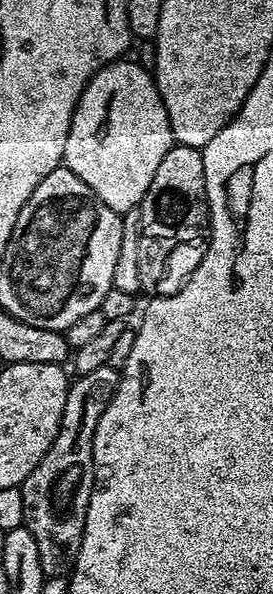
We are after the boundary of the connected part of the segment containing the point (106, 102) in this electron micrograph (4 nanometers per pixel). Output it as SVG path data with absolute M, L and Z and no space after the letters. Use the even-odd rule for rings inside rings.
M118 60L101 67L87 88L83 88L71 116L63 159L63 165L75 172L75 176L79 176L79 180L83 180L83 184L87 184L87 188L91 188L95 196L107 204L107 208L122 216L140 207L143 196L147 196L151 188L151 179L155 177L159 163L175 144L171 124L167 120L167 108L159 96L156 77L150 71L148 74L139 63L125 61Z

